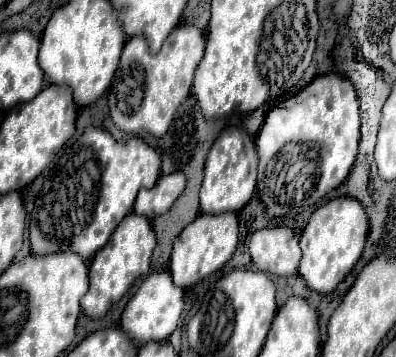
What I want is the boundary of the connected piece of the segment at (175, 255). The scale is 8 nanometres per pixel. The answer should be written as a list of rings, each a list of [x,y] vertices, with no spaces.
[[[221,213],[215,217],[199,215],[193,223],[189,223],[181,235],[175,239],[173,253],[171,253],[171,277],[175,285],[179,287],[191,287],[205,279],[207,275],[215,273],[221,269],[233,255],[237,241],[239,241],[239,231],[237,231],[237,215],[235,213]]]

